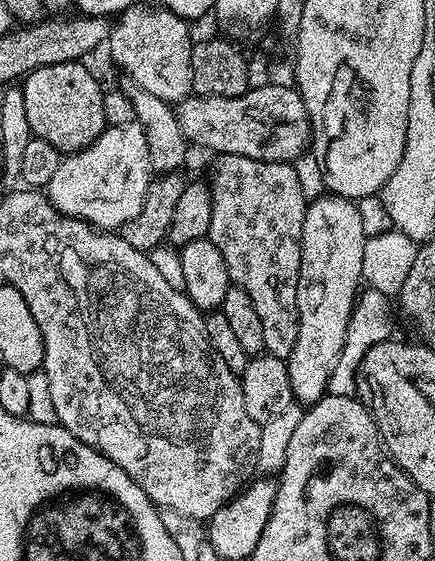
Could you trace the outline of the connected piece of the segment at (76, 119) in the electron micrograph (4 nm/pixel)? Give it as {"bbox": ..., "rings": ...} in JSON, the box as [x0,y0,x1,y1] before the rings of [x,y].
{"bbox":[20,61,107,153],"rings":[[[81,61],[47,65],[29,72],[20,84],[27,109],[27,125],[31,125],[36,138],[51,141],[51,145],[62,153],[87,149],[107,126],[103,117],[105,91],[85,65]]]}

